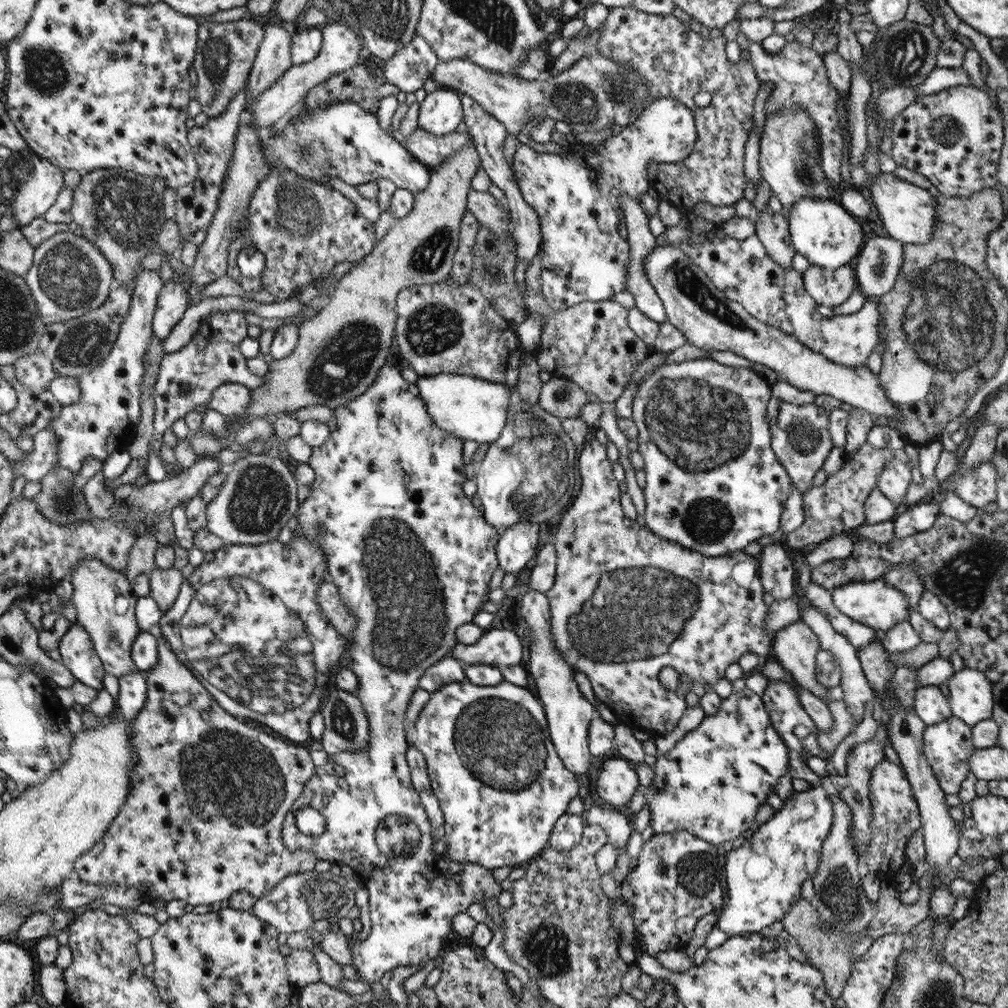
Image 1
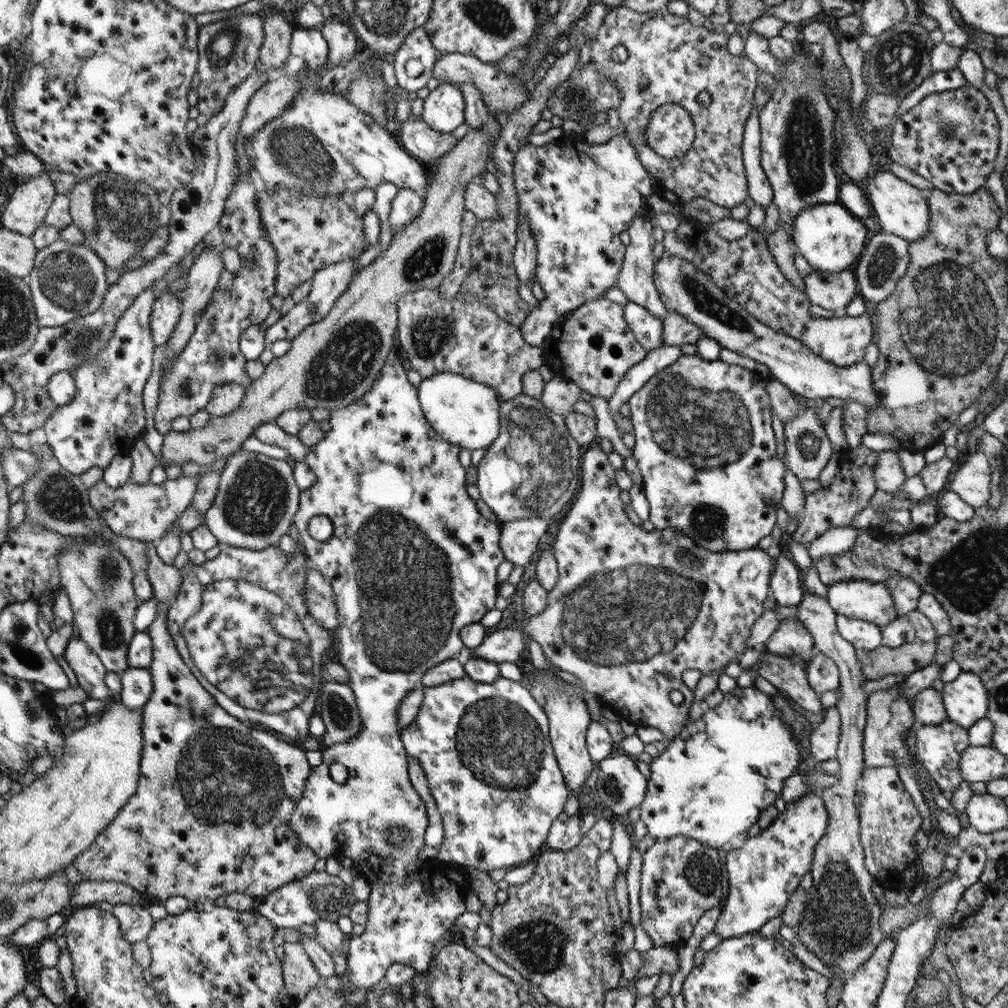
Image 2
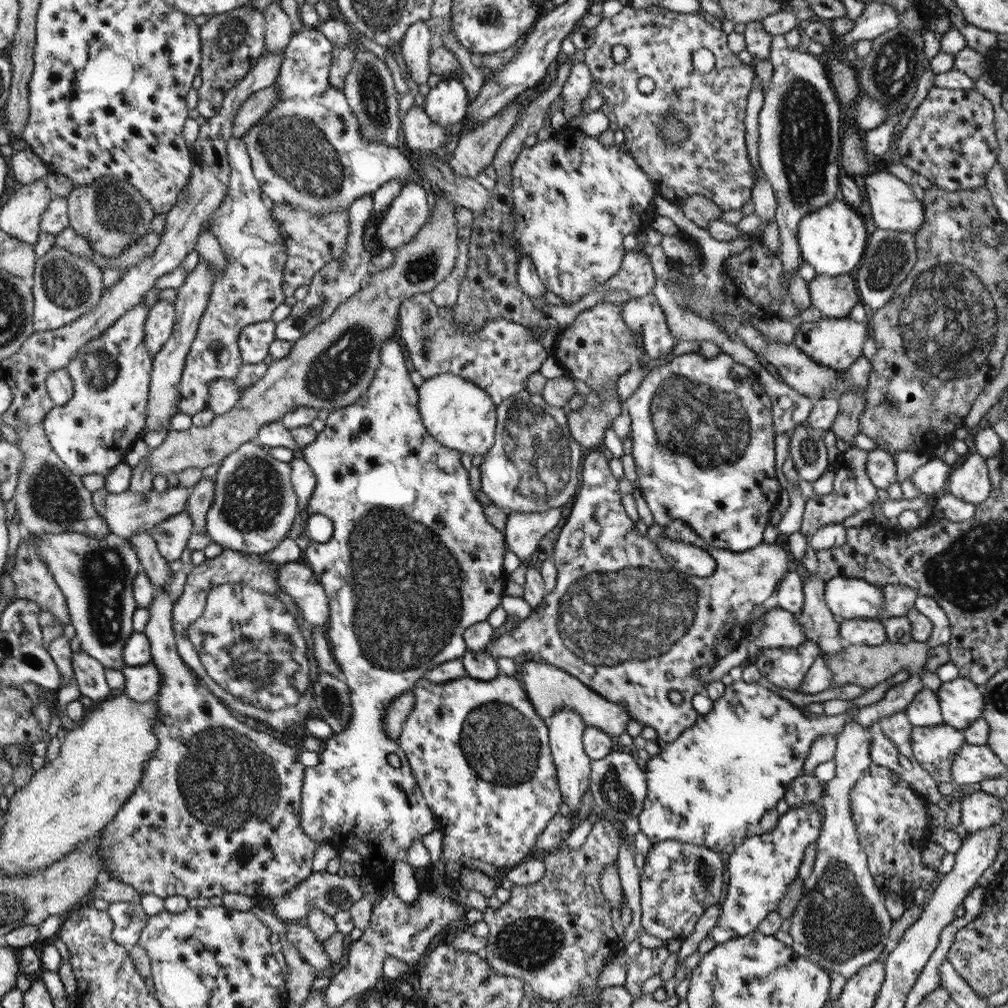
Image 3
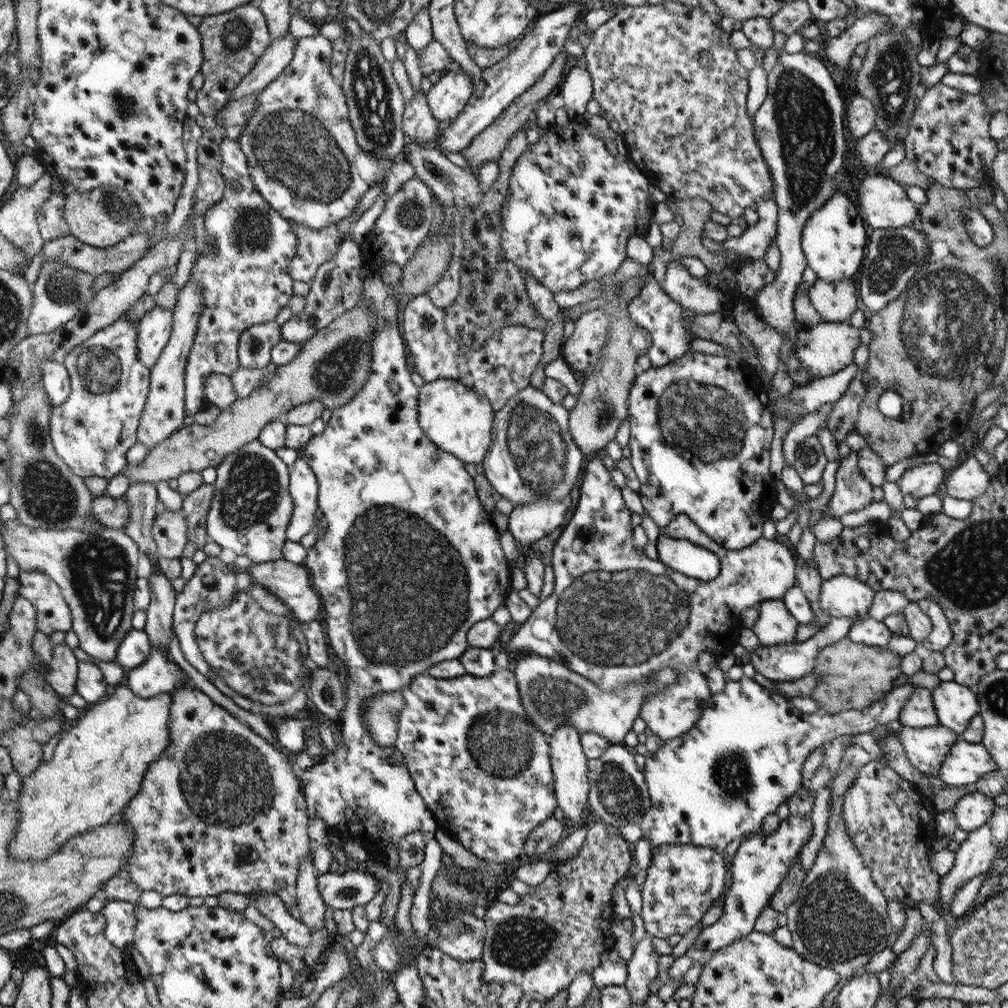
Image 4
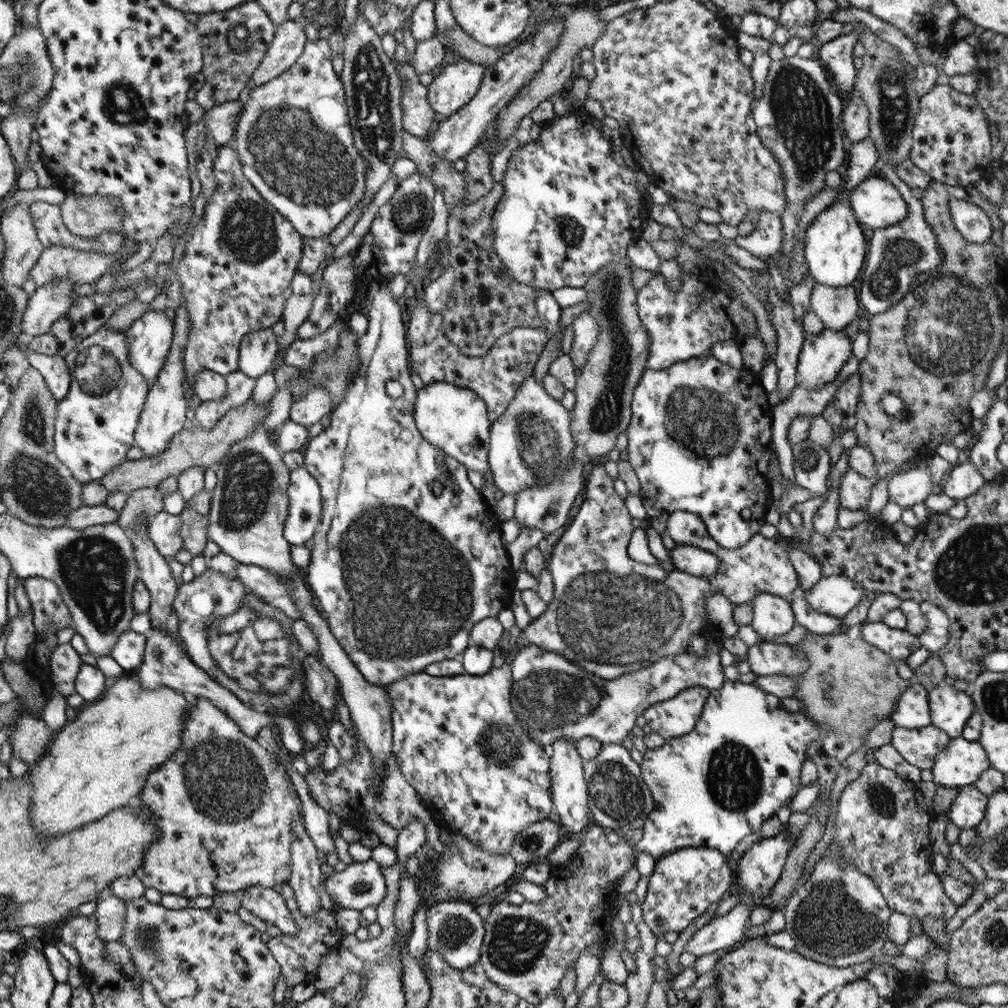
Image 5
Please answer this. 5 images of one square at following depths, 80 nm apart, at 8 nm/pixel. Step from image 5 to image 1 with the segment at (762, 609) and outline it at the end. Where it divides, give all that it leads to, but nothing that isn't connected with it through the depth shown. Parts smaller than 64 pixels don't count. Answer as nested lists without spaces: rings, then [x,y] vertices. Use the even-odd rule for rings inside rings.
[[[798,620],[775,633],[773,646],[771,647],[771,657],[777,659],[783,666],[783,669],[787,670],[793,676],[793,679],[799,682],[802,688],[809,690],[814,696],[828,704],[831,702],[829,700],[830,693],[828,693],[830,688],[820,685],[815,675],[817,671],[816,657],[820,649],[820,641],[817,639],[814,631],[804,621]]]

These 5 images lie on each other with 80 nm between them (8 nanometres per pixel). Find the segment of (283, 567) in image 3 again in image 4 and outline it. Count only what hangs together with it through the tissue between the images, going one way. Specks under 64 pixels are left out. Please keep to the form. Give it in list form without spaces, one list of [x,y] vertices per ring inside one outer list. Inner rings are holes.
[[[280,559],[274,562],[253,564],[248,572],[256,579],[256,582],[270,593],[276,595],[280,601],[294,612],[301,623],[319,621],[324,616],[324,606],[319,592],[313,587],[309,572],[303,565],[297,565],[287,560]]]

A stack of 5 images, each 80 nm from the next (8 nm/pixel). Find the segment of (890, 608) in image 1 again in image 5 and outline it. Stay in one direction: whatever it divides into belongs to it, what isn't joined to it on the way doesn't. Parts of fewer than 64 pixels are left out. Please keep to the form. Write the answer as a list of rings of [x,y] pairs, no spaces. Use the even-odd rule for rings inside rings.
[[[832,575],[821,578],[804,596],[819,613],[842,618],[858,606],[865,593],[865,588],[855,580],[842,575]]]

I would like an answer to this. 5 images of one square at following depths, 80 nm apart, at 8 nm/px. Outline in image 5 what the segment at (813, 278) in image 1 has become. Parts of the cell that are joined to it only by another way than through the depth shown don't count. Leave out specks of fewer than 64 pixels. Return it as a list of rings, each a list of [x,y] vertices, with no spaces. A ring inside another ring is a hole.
[[[816,283],[810,308],[822,320],[824,327],[835,331],[844,331],[860,312],[858,294],[852,285],[832,288]]]

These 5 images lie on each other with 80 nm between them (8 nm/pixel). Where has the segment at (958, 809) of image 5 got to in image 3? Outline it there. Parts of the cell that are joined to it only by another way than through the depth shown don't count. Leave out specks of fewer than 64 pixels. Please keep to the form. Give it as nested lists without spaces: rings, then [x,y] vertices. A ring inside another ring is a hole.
[[[981,791],[966,795],[960,802],[960,809],[959,822],[972,833],[999,824],[1004,818],[1000,798]]]

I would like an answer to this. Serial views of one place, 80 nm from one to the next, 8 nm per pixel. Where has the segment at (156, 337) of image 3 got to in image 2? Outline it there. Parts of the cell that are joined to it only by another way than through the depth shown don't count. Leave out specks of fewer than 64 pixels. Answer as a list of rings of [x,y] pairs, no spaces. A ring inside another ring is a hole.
[[[162,292],[152,308],[151,331],[158,346],[171,338],[176,325],[179,324],[183,312],[180,301],[178,295]]]

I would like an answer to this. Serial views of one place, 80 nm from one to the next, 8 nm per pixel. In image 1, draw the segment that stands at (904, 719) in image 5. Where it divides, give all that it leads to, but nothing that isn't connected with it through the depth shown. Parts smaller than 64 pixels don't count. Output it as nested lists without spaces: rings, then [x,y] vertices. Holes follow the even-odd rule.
[[[936,685],[918,688],[912,708],[926,726],[940,723],[953,715],[947,696]]]

